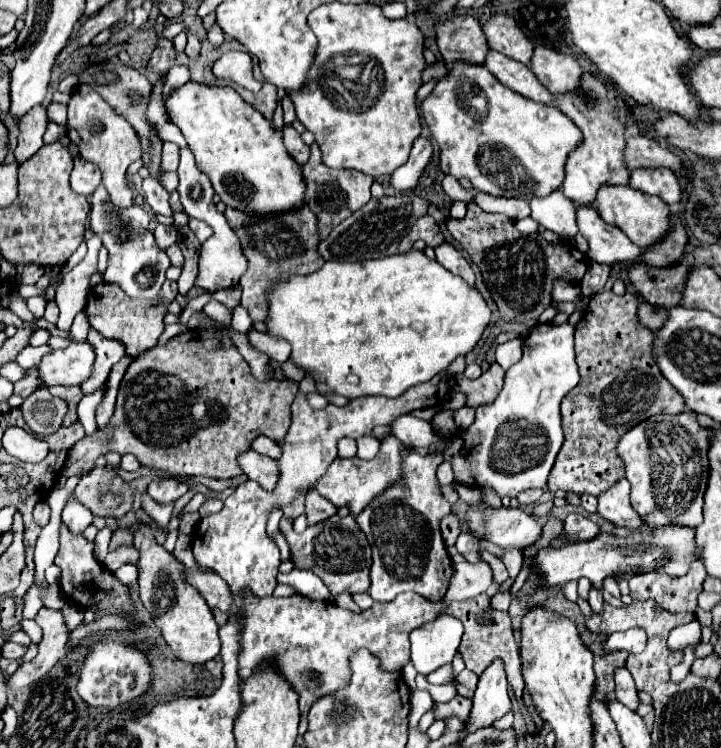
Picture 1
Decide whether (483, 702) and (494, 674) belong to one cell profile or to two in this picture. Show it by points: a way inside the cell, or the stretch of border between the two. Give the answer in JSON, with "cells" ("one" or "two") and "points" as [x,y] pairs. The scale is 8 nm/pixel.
{"cells":"one","points":[[485,703]]}

